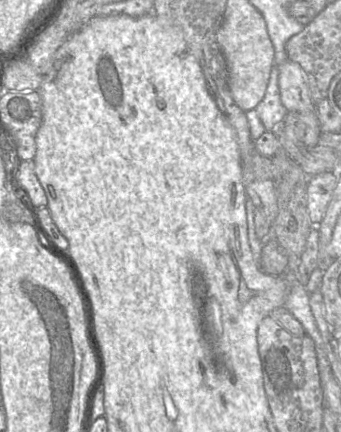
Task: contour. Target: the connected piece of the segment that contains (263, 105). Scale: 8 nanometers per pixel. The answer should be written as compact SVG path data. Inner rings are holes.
M273 66L264 98L254 109L265 130L274 133L276 127L284 121L289 114L281 102L278 76L279 71Z

